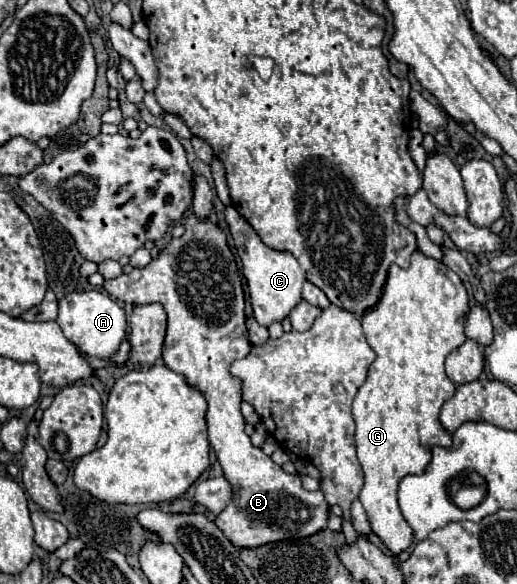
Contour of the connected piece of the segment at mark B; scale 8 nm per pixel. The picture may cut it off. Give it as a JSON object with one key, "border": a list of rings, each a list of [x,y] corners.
{"border":[[[187,215],[185,221],[185,233],[179,239],[171,239],[171,243],[159,251],[159,255],[143,269],[133,269],[129,275],[119,275],[117,279],[105,281],[105,291],[131,305],[149,305],[149,303],[161,303],[169,317],[169,333],[165,337],[165,349],[163,349],[163,363],[173,369],[175,373],[185,375],[185,379],[199,387],[209,403],[207,409],[207,429],[209,429],[209,443],[215,449],[215,455],[223,467],[225,479],[231,483],[233,497],[231,503],[217,515],[213,521],[227,539],[239,547],[239,549],[251,549],[261,547],[265,543],[275,543],[283,539],[303,539],[309,537],[321,529],[327,527],[327,515],[329,505],[323,499],[321,491],[307,491],[301,485],[301,477],[289,475],[283,471],[281,465],[273,463],[269,455],[265,455],[261,449],[251,445],[249,435],[245,435],[245,419],[241,415],[241,385],[239,379],[235,379],[229,371],[231,363],[235,359],[243,359],[251,351],[251,343],[247,339],[247,325],[245,325],[245,293],[237,269],[237,261],[227,247],[227,235],[225,231],[205,219],[199,219],[197,215]]]}

